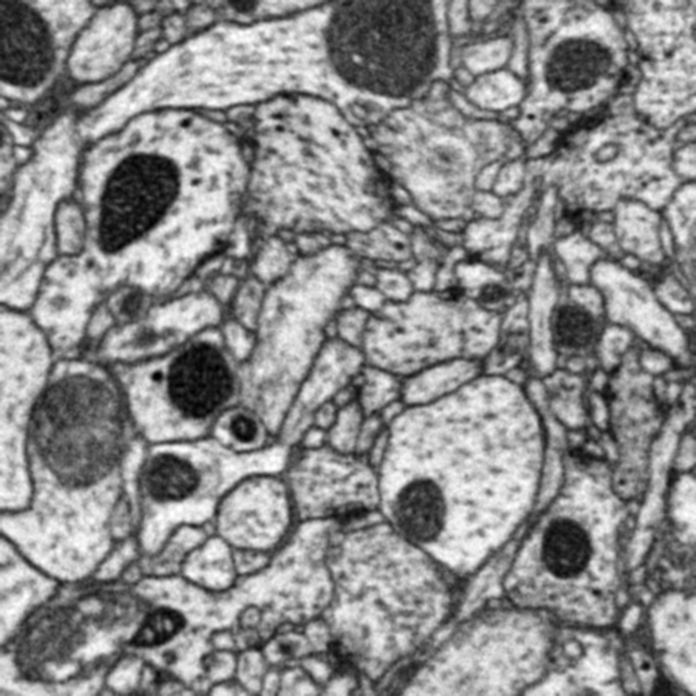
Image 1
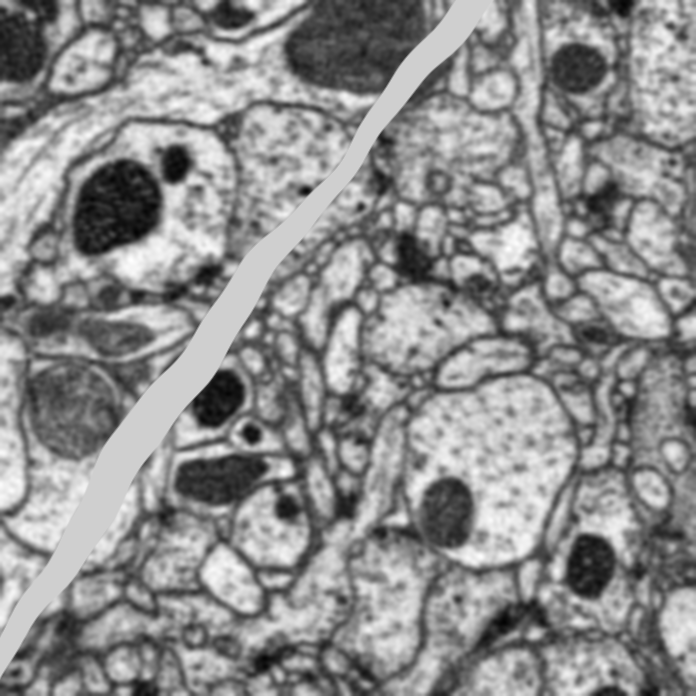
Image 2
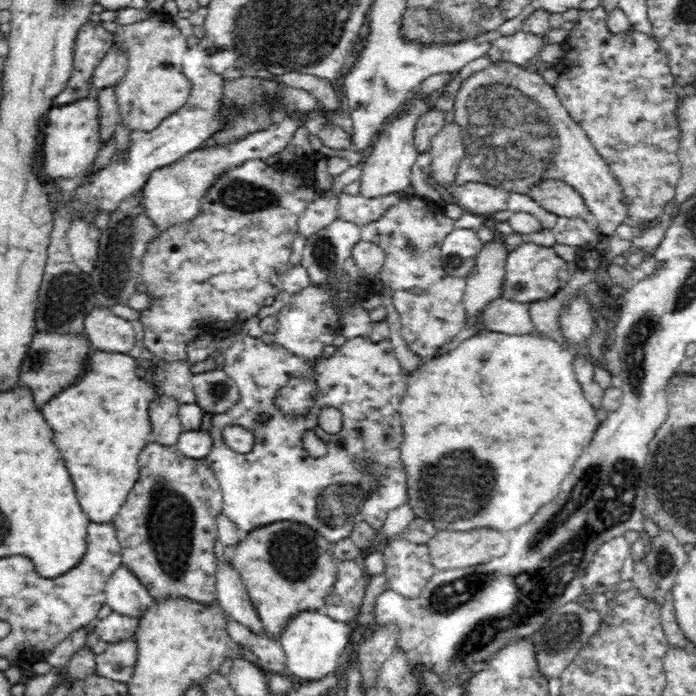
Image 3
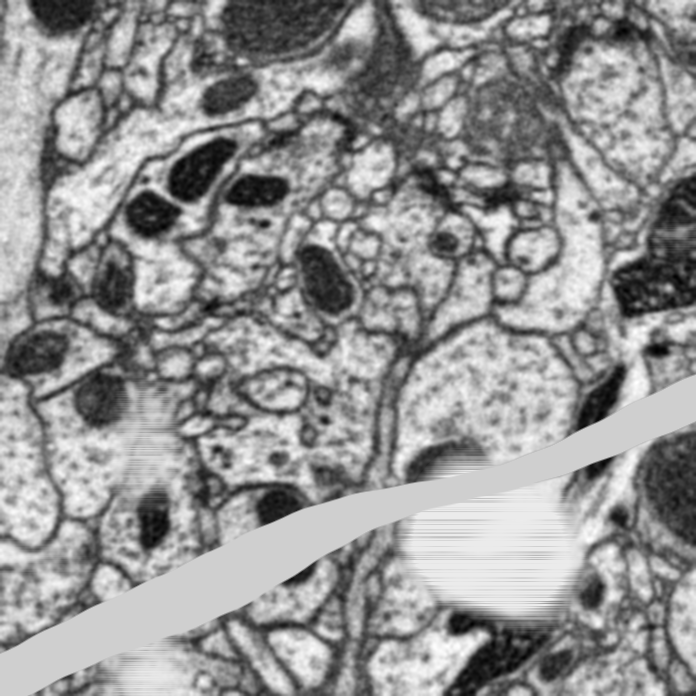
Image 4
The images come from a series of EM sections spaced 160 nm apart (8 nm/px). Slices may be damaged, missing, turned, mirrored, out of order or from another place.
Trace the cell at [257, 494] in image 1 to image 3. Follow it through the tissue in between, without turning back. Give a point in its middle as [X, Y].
[288, 568]

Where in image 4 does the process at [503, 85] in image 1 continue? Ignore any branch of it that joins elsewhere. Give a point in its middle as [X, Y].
[453, 115]

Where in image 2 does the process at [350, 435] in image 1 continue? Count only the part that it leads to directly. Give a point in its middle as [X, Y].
[353, 453]

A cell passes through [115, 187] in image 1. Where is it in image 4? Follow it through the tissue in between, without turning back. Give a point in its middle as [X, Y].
[172, 200]

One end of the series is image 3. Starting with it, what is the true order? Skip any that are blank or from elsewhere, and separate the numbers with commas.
3, 4, 2, 1

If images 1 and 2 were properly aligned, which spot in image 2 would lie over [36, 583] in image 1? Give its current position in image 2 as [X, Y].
[14, 567]

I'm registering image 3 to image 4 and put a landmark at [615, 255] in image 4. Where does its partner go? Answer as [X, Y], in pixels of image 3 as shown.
[623, 275]

